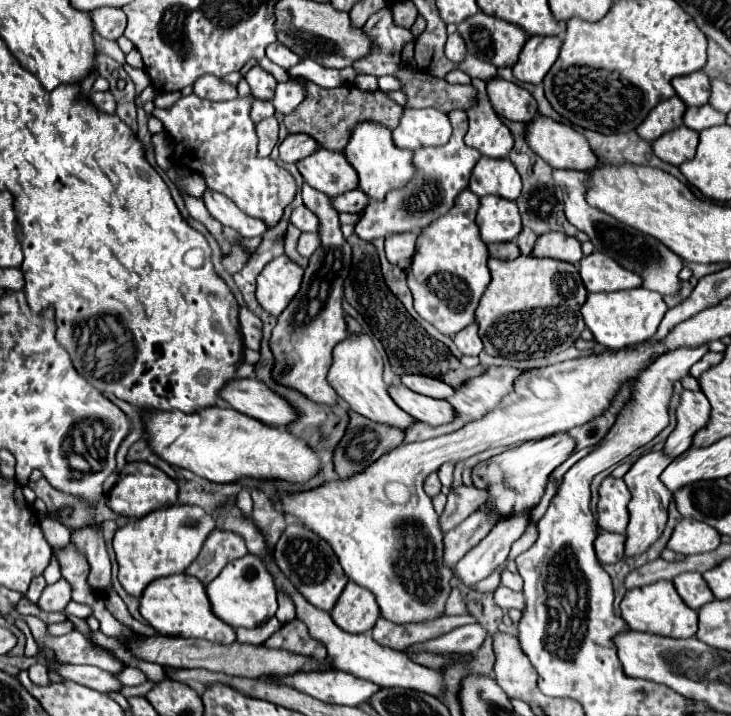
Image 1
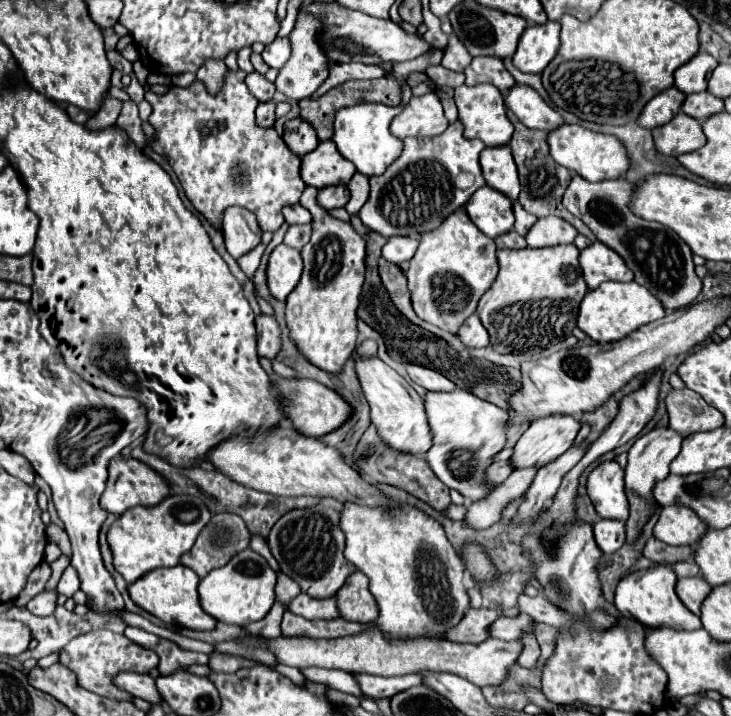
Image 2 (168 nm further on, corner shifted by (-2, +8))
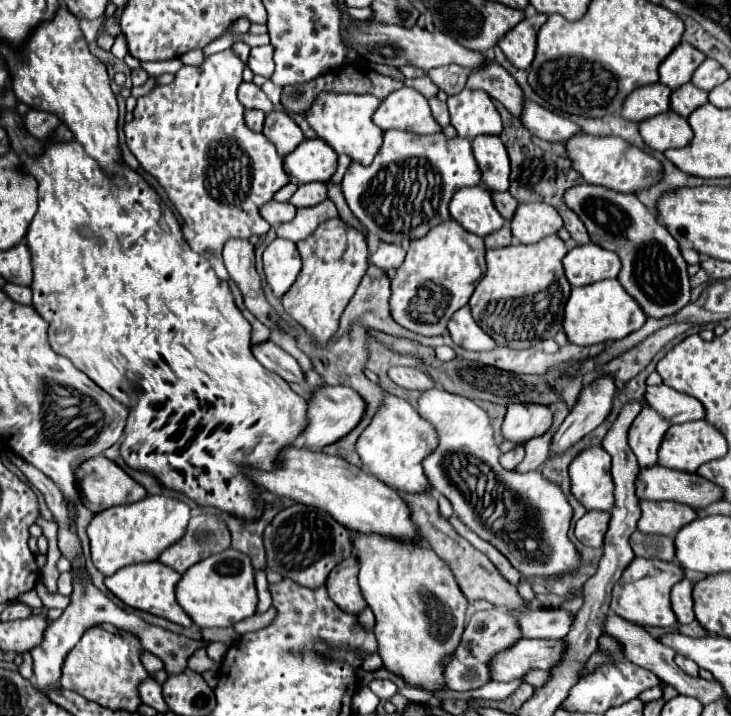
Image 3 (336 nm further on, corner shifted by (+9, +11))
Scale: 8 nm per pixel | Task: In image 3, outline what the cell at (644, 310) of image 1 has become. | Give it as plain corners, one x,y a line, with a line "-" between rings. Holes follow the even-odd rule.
605,279
601,283
591,283
589,287
573,287
565,305
563,331
569,343
587,347
623,339
629,333
641,329
645,319
645,313
641,313
641,307
633,301
633,297
629,297
629,293
625,293
625,289
615,279

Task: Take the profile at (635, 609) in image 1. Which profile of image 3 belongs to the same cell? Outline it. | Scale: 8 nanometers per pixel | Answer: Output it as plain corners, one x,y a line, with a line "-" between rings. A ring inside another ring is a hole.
635,557
627,569
623,571
621,579
613,587
613,601
611,601
611,611
617,613
619,617
643,625
643,627
673,627
677,625
675,613
671,613
671,601
669,593
677,581
681,581
683,569
677,563
665,563
657,559
643,559

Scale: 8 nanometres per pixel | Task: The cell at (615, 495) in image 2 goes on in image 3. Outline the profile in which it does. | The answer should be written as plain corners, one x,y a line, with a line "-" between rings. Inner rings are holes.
591,445
583,449
569,465
571,493
577,501
593,511
611,511
613,479
611,479
611,455
601,445

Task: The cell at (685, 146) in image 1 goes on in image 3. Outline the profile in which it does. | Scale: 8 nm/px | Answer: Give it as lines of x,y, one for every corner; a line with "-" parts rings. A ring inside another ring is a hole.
671,109
657,115
657,117
641,121
639,133
641,133
645,145
655,149
655,151
667,151
667,149
683,147
693,137
693,131
689,129
687,119
673,113

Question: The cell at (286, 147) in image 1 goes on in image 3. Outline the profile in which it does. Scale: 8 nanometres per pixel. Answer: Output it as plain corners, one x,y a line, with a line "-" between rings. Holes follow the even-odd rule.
285,111
269,113
265,117
263,133
277,147
279,155
287,155
305,139
301,127

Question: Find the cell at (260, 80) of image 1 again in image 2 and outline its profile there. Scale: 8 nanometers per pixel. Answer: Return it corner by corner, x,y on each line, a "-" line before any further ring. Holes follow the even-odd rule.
250,72
250,74
246,76
246,84
248,84
248,90
250,90
260,102
272,100
272,96
274,96
274,92
276,92
274,82
266,80
266,76
262,76
260,72

